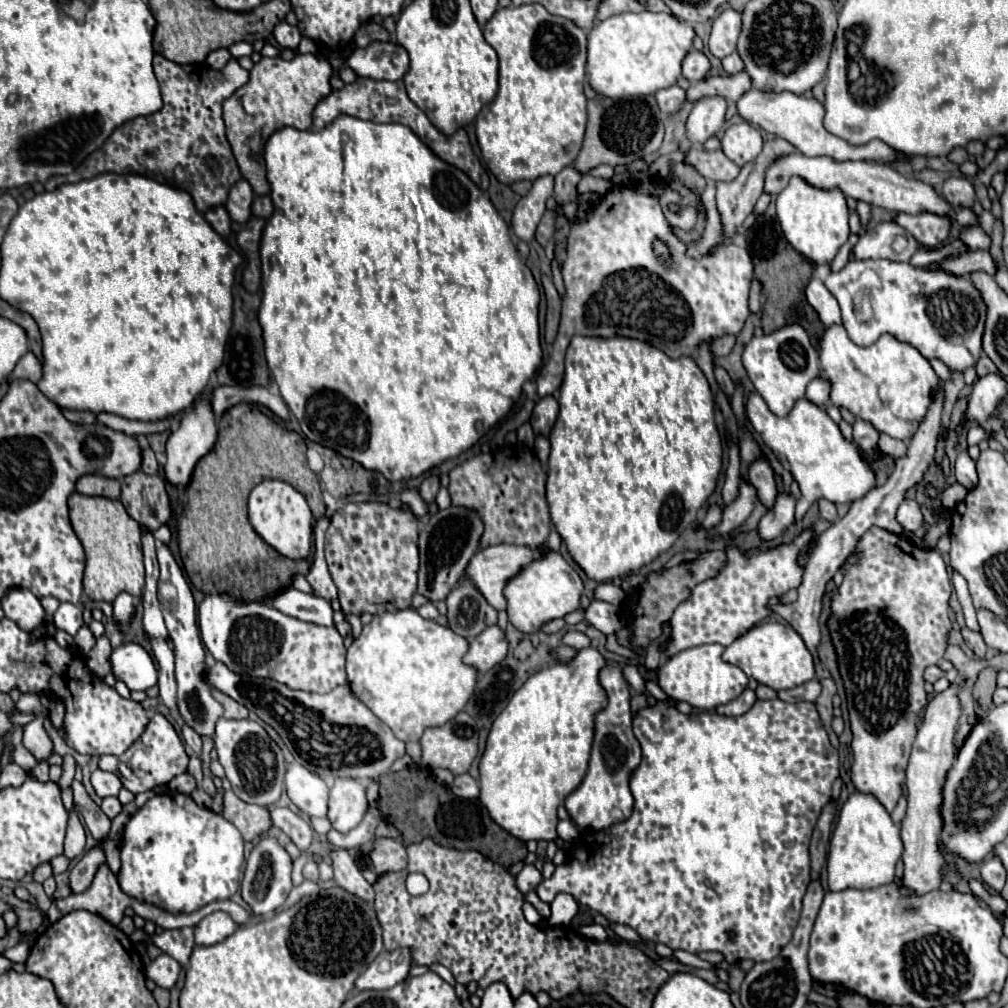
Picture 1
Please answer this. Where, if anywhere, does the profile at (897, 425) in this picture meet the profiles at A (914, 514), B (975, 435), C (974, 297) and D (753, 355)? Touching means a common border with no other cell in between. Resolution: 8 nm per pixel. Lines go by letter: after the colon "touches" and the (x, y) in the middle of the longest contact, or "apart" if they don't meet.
A: apart
B: apart
C: touches (879, 337)
D: touches (819, 361)

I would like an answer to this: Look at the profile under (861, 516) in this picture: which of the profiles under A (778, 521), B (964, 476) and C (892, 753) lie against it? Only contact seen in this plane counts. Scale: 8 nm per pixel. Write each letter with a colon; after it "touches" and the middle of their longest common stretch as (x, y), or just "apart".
A: apart
B: apart
C: touches (864, 534)

